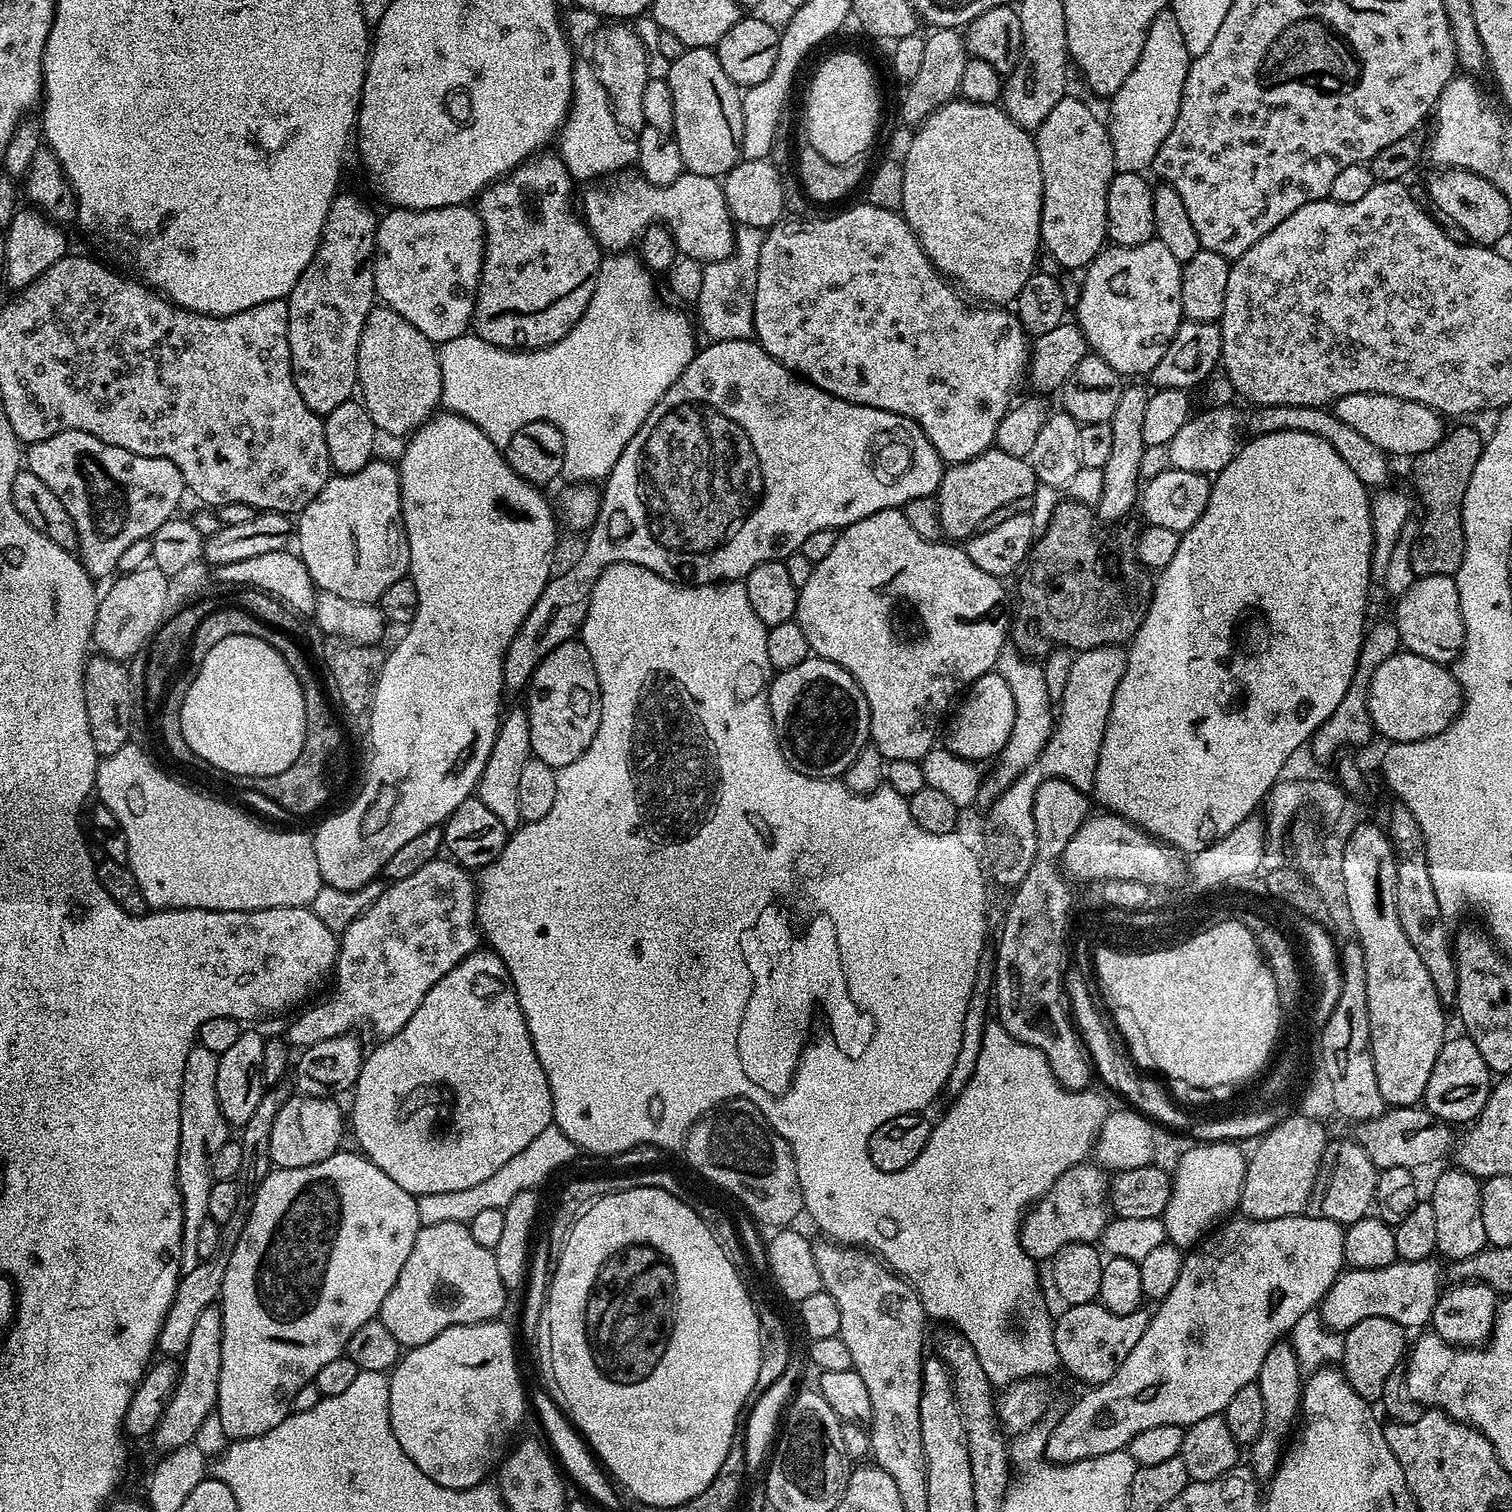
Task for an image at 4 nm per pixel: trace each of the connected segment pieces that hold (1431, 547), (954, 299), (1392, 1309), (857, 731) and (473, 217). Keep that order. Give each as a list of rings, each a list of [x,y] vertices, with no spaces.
[[[1468,422],[1461,423],[1464,424],[1461,428],[1456,428],[1449,431],[1443,438],[1442,442],[1438,442],[1438,446],[1434,446],[1434,450],[1426,450],[1422,454],[1418,454],[1412,461],[1412,484],[1416,487],[1416,492],[1420,495],[1420,504],[1424,507],[1424,521],[1420,524],[1420,533],[1416,536],[1416,541],[1411,541],[1411,548],[1409,550],[1409,564],[1415,570],[1423,570],[1428,574],[1444,574],[1449,570],[1455,570],[1462,566],[1462,562],[1464,561],[1464,527],[1462,526],[1462,502],[1464,501],[1464,495],[1466,494],[1466,490],[1468,489],[1468,483],[1470,482],[1470,474],[1474,470],[1474,466],[1478,466],[1478,458],[1482,454],[1482,450],[1484,449],[1486,440],[1482,435],[1480,437],[1480,432],[1476,428],[1471,428],[1468,425]]]
[[[861,202],[845,212],[838,213],[837,216],[828,216],[825,220],[788,219],[782,218],[764,233],[765,241],[762,242],[762,254],[759,255],[757,285],[754,286],[753,326],[756,343],[779,364],[786,365],[791,372],[826,390],[831,396],[837,396],[851,404],[890,410],[894,414],[902,414],[918,422],[918,426],[926,434],[926,438],[930,438],[934,450],[938,450],[945,465],[961,464],[993,447],[999,423],[1014,400],[1012,387],[1023,376],[1025,379],[1026,369],[1030,364],[1030,340],[1024,327],[1020,325],[1020,319],[1004,306],[971,308],[967,304],[969,301],[949,283],[944,273],[932,265],[930,258],[922,250],[914,230],[905,222],[900,212],[882,210],[873,204]]]
[[[1397,1259],[1395,1264],[1378,1270],[1348,1268],[1341,1272],[1322,1301],[1324,1325],[1343,1334],[1362,1318],[1390,1318],[1406,1330],[1423,1329],[1431,1321],[1434,1306],[1442,1295],[1442,1268],[1434,1261]]]
[[[810,658],[806,662],[794,666],[793,669],[787,669],[785,672],[776,672],[768,685],[768,705],[770,706],[770,714],[772,715],[772,725],[776,731],[776,741],[780,744],[780,749],[786,758],[786,762],[790,762],[790,766],[794,766],[794,770],[798,770],[810,778],[835,780],[843,777],[844,772],[850,766],[850,762],[854,762],[854,758],[858,758],[858,754],[862,749],[869,747],[872,734],[870,730],[870,706],[866,702],[866,698],[862,694],[862,690],[858,686],[856,679],[846,670],[842,670],[842,666],[838,666],[834,662],[819,658]]]
[[[468,204],[442,206],[434,210],[392,208],[379,217],[376,225],[376,258],[372,261],[376,295],[392,308],[414,330],[422,330],[426,338],[439,346],[469,331],[472,310],[476,307],[476,287],[484,265],[484,227],[479,211]]]

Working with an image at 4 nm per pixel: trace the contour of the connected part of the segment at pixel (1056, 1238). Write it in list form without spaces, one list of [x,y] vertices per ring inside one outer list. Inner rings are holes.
[[[1096,1162],[1070,1166],[1047,1193],[1032,1204],[1020,1221],[1020,1244],[1024,1253],[1037,1262],[1047,1261],[1070,1243],[1099,1241],[1110,1221],[1109,1177]]]

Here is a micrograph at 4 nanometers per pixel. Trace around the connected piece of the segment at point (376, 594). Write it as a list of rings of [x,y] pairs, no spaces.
[[[373,458],[354,474],[329,476],[318,498],[299,512],[294,544],[319,591],[376,604],[393,582],[408,575],[410,546],[404,532],[399,467]]]

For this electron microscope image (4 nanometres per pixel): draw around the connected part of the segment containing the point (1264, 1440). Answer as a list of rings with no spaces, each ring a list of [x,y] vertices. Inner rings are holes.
[[[1281,1342],[1272,1347],[1270,1354],[1266,1354],[1265,1360],[1262,1361],[1262,1370],[1256,1375],[1254,1382],[1262,1390],[1262,1406],[1266,1410],[1262,1430],[1256,1441],[1250,1445],[1250,1452],[1252,1452],[1250,1467],[1257,1478],[1275,1476],[1280,1466],[1282,1453],[1289,1439],[1288,1431],[1291,1430],[1295,1420],[1297,1423],[1302,1412],[1302,1378],[1300,1380],[1300,1375],[1302,1375],[1302,1369],[1296,1357],[1296,1351],[1288,1342]]]

